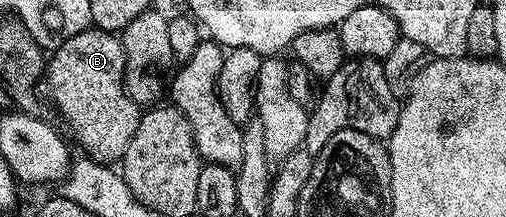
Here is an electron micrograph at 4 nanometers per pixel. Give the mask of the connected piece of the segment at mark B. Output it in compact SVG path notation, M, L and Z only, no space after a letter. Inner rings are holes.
M94 26L81 34L73 34L73 38L50 53L45 64L45 92L47 88L60 118L71 127L76 142L87 151L84 153L98 164L114 165L122 161L125 150L129 150L129 142L133 142L133 134L137 134L141 108L123 87L124 70L125 50L122 39L114 32L106 32Z

